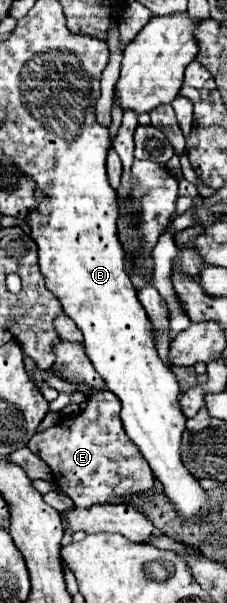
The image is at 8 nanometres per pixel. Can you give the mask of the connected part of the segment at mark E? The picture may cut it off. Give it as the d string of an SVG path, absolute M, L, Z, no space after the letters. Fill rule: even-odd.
M104 390L104 392L90 396L86 408L80 414L68 416L68 418L60 420L56 426L34 434L34 438L28 444L28 448L50 466L50 470L54 472L56 484L62 488L64 494L68 494L74 500L74 506L78 506L78 508L86 508L90 504L106 504L106 502L120 504L124 496L154 490L154 474L152 474L150 466L146 464L146 460L142 458L142 454L138 452L136 444L132 440L128 440L118 414L120 414L118 396Z

